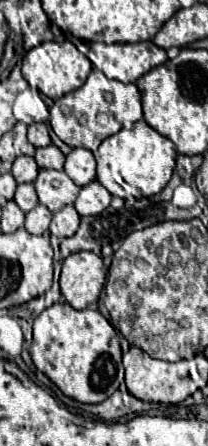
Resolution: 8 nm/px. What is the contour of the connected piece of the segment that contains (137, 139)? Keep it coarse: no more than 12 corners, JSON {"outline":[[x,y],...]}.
{"outline":[[145,121],[97,149],[97,181],[125,199],[159,193],[175,145]]}

